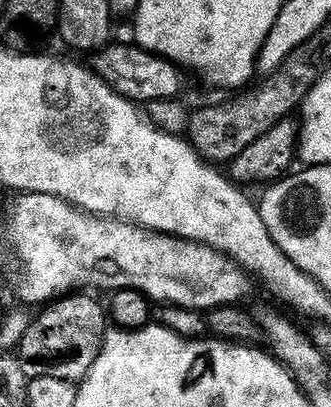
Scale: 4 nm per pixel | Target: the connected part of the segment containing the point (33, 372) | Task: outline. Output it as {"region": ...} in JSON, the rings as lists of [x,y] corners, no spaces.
{"region":[[[86,292],[59,297],[43,309],[47,310],[39,318],[31,321],[22,343],[16,347],[16,357],[22,362],[27,378],[53,376],[56,380],[81,384],[88,372],[92,372],[92,364],[96,364],[96,356],[100,356],[102,341],[108,333],[108,310],[89,296],[94,297]]]}

